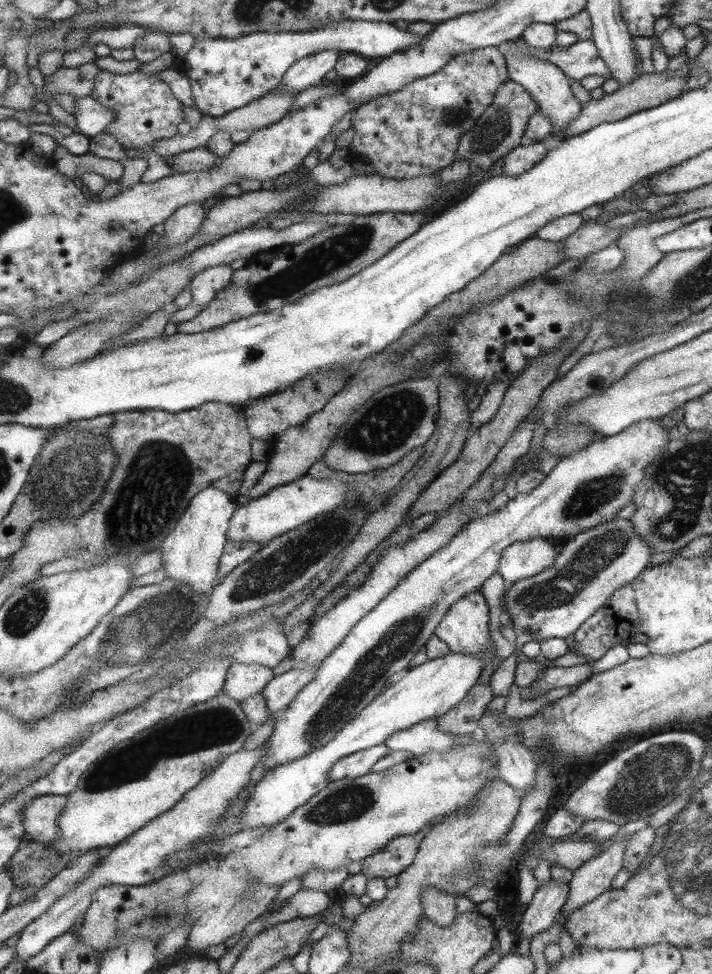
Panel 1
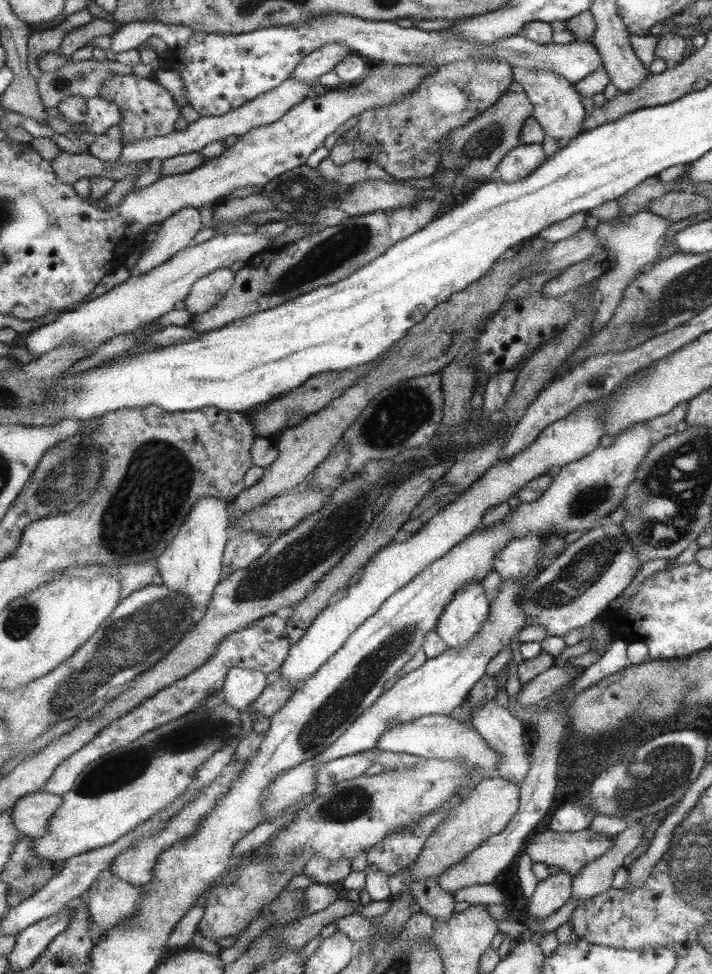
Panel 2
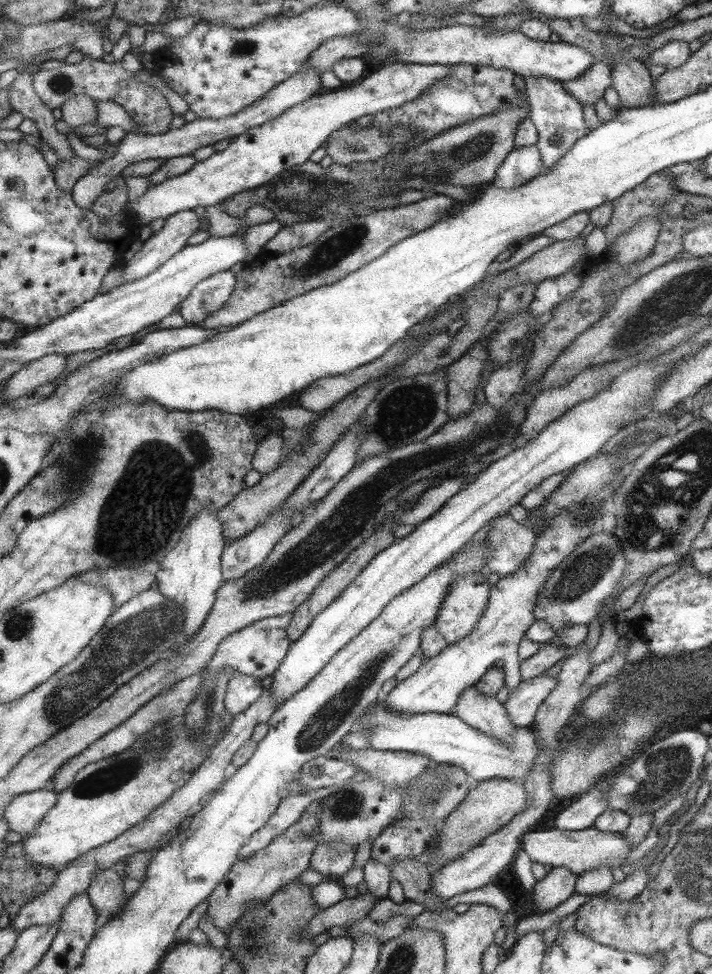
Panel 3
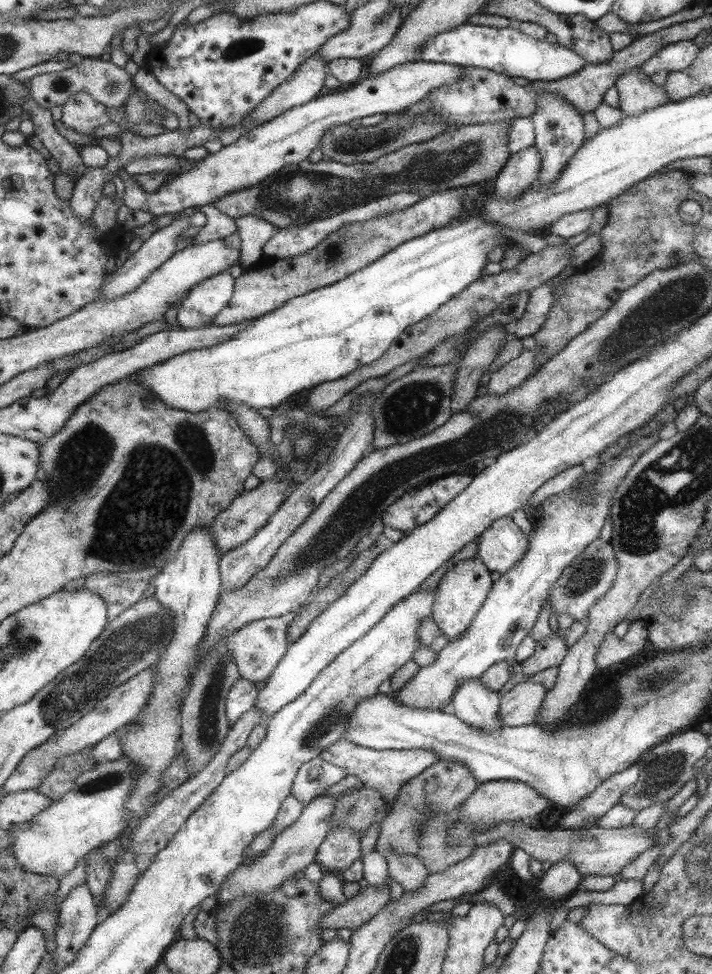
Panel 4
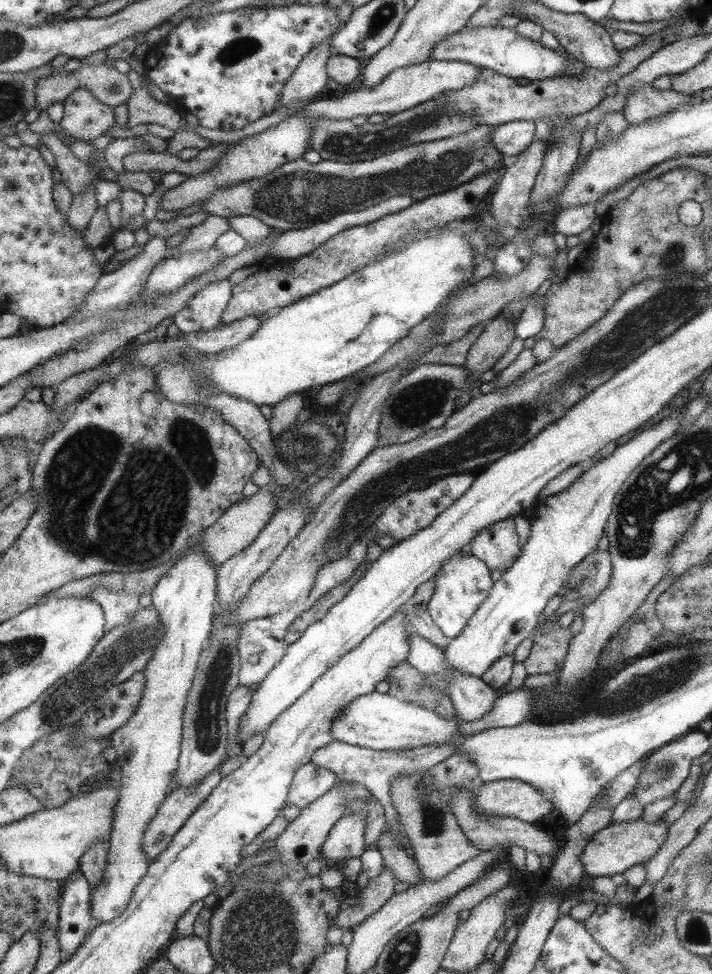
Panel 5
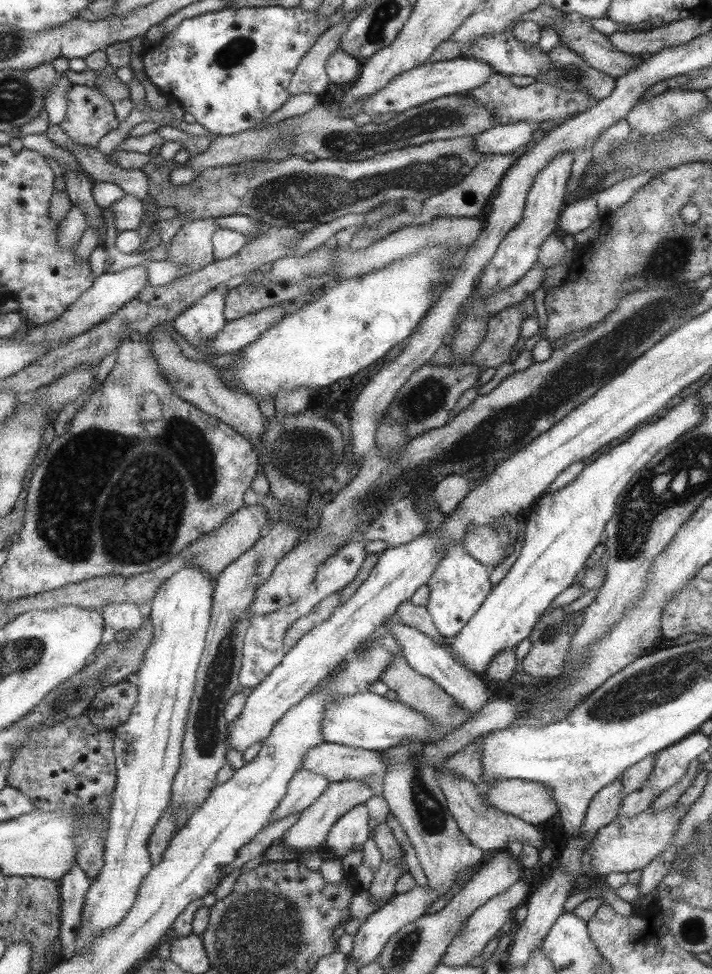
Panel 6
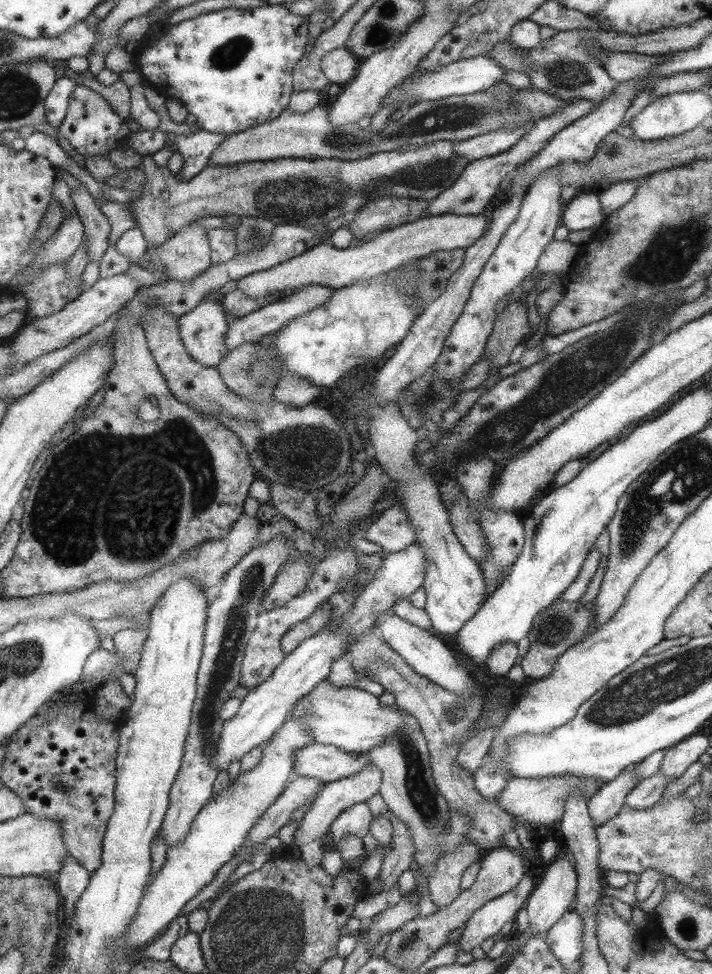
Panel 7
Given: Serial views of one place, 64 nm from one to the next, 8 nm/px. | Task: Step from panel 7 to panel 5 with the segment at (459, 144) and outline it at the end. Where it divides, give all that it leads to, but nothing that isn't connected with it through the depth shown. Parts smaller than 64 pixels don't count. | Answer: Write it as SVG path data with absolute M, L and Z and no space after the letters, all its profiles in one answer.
M515 120L493 127L489 141L507 160L511 160L529 146L534 132L534 122Z

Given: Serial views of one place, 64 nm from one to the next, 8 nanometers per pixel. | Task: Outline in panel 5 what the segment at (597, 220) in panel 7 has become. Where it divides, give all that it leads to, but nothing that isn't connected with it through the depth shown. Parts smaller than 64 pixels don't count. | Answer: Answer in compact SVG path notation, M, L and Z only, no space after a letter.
M591 203L583 204L577 208L567 208L567 210L554 215L553 230L563 236L579 235L583 230L589 228L595 217L595 208Z

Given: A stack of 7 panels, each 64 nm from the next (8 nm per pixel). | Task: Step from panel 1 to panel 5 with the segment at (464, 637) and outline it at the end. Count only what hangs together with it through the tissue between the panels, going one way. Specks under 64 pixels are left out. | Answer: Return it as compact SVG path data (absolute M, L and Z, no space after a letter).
M454 553L440 566L440 570L433 576L435 580L434 592L425 608L443 635L455 638L468 624L468 620L475 614L477 608L484 603L488 593L492 591L492 580L489 576L488 565L473 555Z

